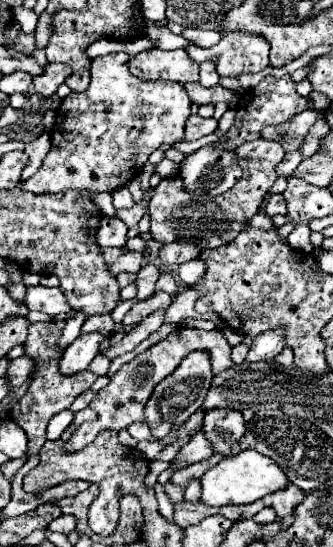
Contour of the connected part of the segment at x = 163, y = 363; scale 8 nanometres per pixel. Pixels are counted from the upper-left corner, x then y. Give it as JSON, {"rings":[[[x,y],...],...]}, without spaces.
{"rings":[[[178,327],[174,329],[166,339],[158,341],[156,345],[152,345],[150,349],[146,349],[144,353],[136,355],[130,363],[122,365],[120,371],[116,375],[110,377],[108,385],[98,391],[98,395],[92,399],[90,407],[94,411],[98,411],[98,419],[102,417],[104,423],[108,425],[108,429],[114,429],[114,431],[122,431],[122,429],[128,429],[132,423],[140,421],[144,423],[144,407],[146,407],[146,401],[150,399],[154,387],[164,379],[168,377],[178,365],[180,361],[192,353],[192,351],[198,351],[198,349],[206,349],[212,357],[212,365],[216,367],[216,373],[232,367],[232,359],[230,359],[230,345],[224,337],[224,333],[220,329],[214,329],[214,331],[200,331],[200,329],[188,329],[188,327]]]}

